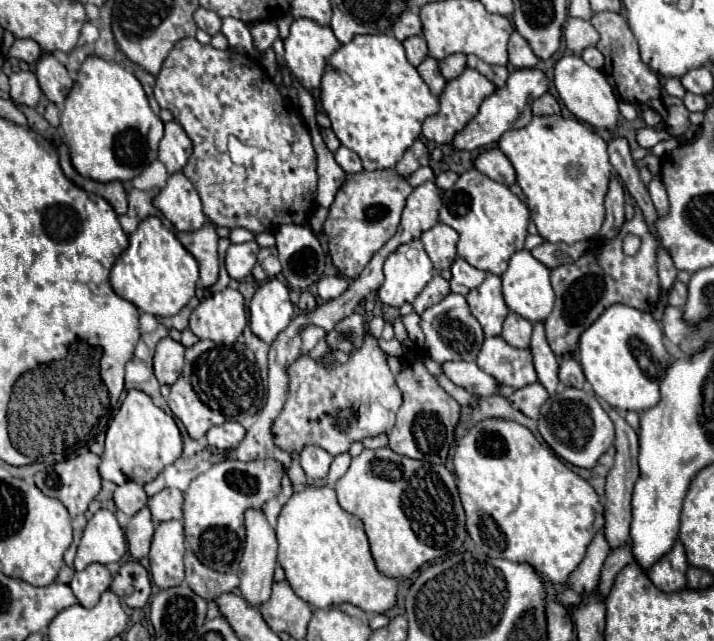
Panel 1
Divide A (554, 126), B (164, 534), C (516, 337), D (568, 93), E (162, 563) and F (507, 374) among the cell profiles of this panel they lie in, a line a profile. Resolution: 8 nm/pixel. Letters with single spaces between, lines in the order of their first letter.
A
B E
C
D
F

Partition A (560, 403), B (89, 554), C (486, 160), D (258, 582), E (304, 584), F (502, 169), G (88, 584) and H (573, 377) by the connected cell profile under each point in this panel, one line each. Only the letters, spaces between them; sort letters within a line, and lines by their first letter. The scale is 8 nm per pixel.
A
B
C F
D
E
G
H

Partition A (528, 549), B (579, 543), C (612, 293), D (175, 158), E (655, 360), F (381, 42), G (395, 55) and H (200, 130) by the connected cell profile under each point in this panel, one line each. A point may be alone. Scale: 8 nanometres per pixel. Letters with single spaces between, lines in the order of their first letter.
A B
C
D
E
F G
H

